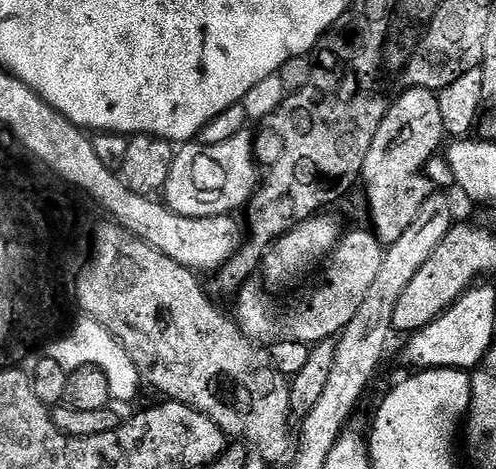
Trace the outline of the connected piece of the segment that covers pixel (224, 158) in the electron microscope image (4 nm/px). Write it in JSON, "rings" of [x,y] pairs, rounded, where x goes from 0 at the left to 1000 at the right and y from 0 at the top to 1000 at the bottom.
{"rings":[[[496,277],[478,281],[462,301],[446,301],[446,309],[411,313],[399,301],[387,301],[379,313],[359,316],[353,339],[345,345],[345,367],[329,397],[325,416],[333,433],[361,458],[381,465],[417,465],[425,458],[456,458],[474,454],[480,441],[496,443],[506,418],[526,388],[526,358],[514,343],[514,307],[508,290]]]}

